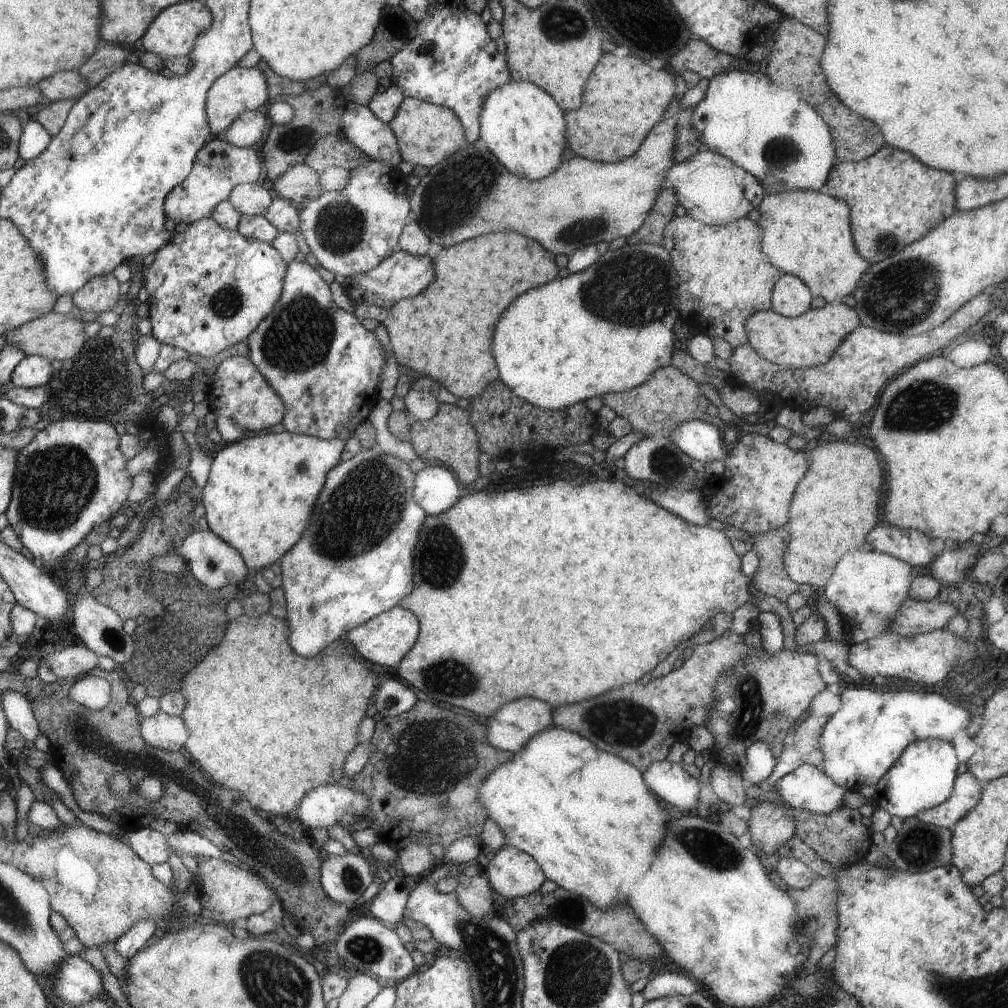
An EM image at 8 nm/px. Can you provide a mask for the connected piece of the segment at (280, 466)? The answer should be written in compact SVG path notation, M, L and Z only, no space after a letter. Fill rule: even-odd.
M280 432L262 434L224 446L214 458L204 486L200 513L206 517L209 530L224 542L236 548L246 567L258 571L270 564L279 563L295 545L310 522L318 496L325 487L326 476L340 462L346 440L320 439L301 433Z

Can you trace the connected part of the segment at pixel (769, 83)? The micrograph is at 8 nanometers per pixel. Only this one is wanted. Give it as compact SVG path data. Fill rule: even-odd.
M732 70L714 76L709 91L692 110L692 128L698 132L703 148L721 153L741 165L764 186L766 194L785 194L790 191L820 191L830 180L837 163L835 142L829 124L796 89L775 83L766 73Z

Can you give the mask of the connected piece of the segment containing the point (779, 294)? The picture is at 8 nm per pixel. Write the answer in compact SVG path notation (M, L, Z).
M785 273L774 288L772 310L785 317L797 317L811 309L812 299L812 290L801 277Z

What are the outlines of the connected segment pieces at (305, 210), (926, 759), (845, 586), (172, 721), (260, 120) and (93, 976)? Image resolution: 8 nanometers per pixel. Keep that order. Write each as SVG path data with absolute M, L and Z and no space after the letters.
M371 159L368 164L350 170L350 180L342 191L326 191L318 199L310 200L310 203L300 207L299 230L318 263L335 275L348 277L360 272L369 272L372 268L378 267L382 260L393 255L400 243L402 228L406 226L406 216L410 214L406 196L408 177L399 167Z
M924 739L906 748L896 763L889 768L885 778L876 784L874 797L877 806L892 816L902 819L916 817L922 811L937 807L950 798L958 776L958 758L953 743L942 739Z
M848 551L837 564L836 572L825 586L827 601L835 606L846 622L846 639L849 646L878 636L891 625L891 619L897 615L909 596L912 580L912 565L902 559L880 551Z
M160 711L157 715L141 720L141 734L149 747L172 752L182 750L190 730L180 717Z
M265 109L245 111L230 124L221 137L237 147L252 147L261 140L270 126Z
M78 955L70 956L64 962L54 982L58 998L75 1006L96 1000L102 992L106 992L100 970Z

